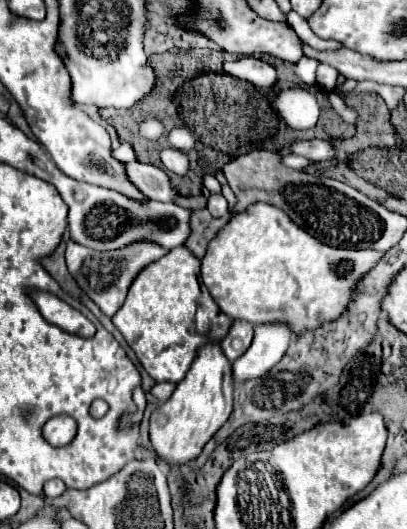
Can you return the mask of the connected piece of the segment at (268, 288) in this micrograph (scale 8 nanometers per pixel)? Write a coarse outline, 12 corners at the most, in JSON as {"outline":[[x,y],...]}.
{"outline":[[235,214],[201,262],[229,318],[293,334],[341,318],[385,252]]}

